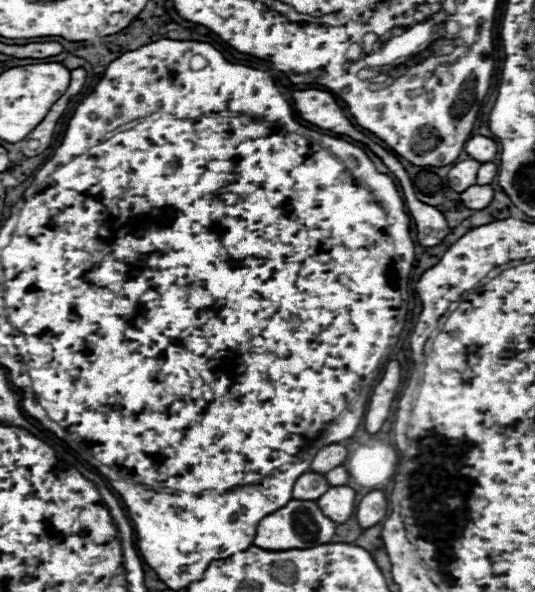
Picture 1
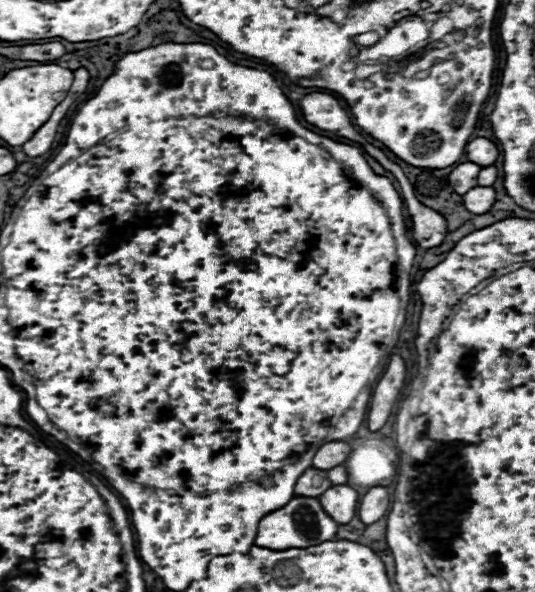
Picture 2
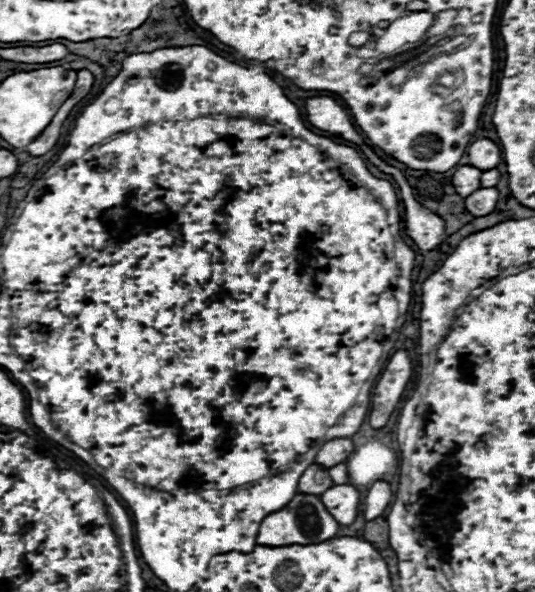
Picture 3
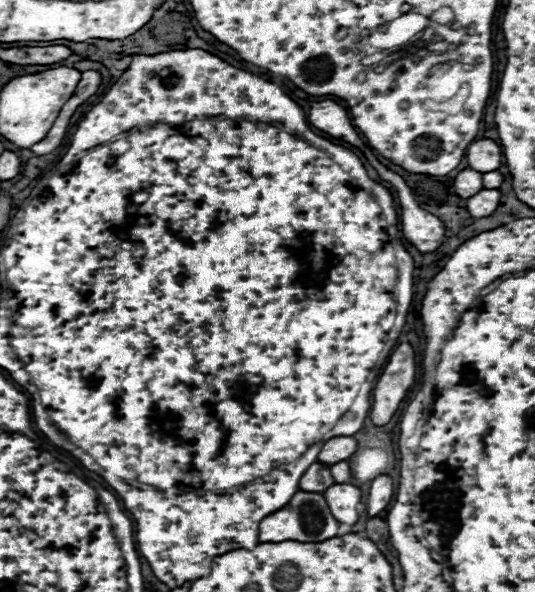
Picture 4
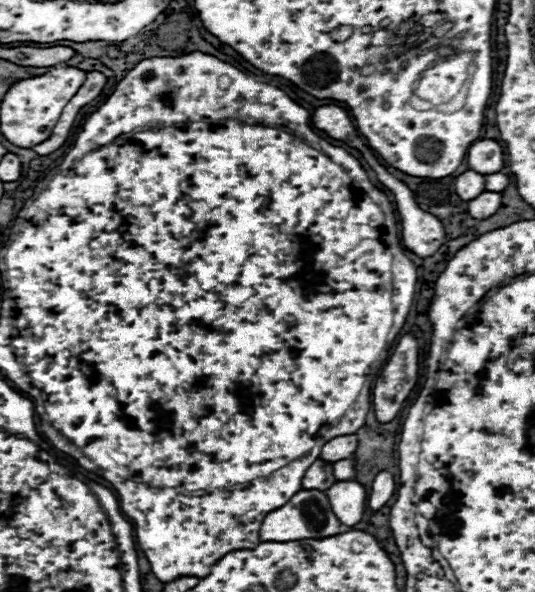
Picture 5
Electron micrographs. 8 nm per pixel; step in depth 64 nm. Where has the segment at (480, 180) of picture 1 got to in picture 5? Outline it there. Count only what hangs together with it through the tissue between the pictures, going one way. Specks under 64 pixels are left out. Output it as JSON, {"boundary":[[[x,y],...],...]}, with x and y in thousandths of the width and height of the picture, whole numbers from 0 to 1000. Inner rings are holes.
{"boundary":[[[927,291],[927,294],[908,294],[908,321],[912,324],[938,324],[946,314],[950,314],[950,297],[938,294],[938,291]]]}

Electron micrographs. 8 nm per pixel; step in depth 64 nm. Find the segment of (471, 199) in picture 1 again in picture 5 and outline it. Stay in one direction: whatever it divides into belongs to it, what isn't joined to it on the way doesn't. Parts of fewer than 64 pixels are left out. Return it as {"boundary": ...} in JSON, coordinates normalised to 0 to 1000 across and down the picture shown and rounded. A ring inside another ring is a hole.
{"boundary":[[[905,321],[897,331],[875,338],[875,361],[890,372],[908,372],[920,365],[938,345],[938,328],[935,324],[912,324]]]}

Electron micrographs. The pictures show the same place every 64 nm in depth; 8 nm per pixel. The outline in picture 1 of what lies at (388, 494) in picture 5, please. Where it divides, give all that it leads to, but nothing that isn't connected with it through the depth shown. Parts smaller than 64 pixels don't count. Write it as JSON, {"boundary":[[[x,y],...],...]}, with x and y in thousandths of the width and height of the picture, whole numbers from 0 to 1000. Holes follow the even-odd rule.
{"boundary":[[[695,828],[673,845],[665,858],[665,882],[673,885],[673,892],[695,892],[695,885],[707,885],[718,875],[721,858],[725,848],[718,834],[710,828]]]}

